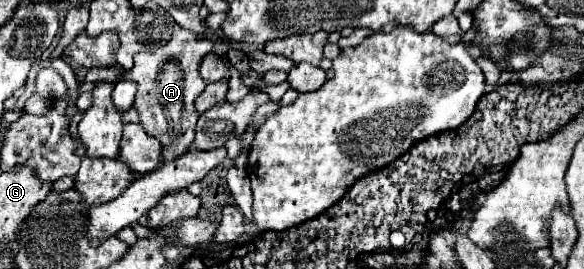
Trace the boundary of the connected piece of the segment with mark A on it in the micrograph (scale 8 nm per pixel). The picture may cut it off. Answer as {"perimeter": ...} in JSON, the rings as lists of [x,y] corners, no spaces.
{"perimeter":[[[179,29],[165,47],[137,53],[133,57],[133,69],[123,75],[123,79],[137,83],[135,109],[139,113],[139,123],[147,135],[155,137],[163,145],[163,163],[171,163],[175,161],[175,157],[181,157],[193,143],[195,123],[199,117],[193,109],[193,101],[205,89],[197,67],[201,57],[213,47],[215,41],[197,39],[191,31]]]}

